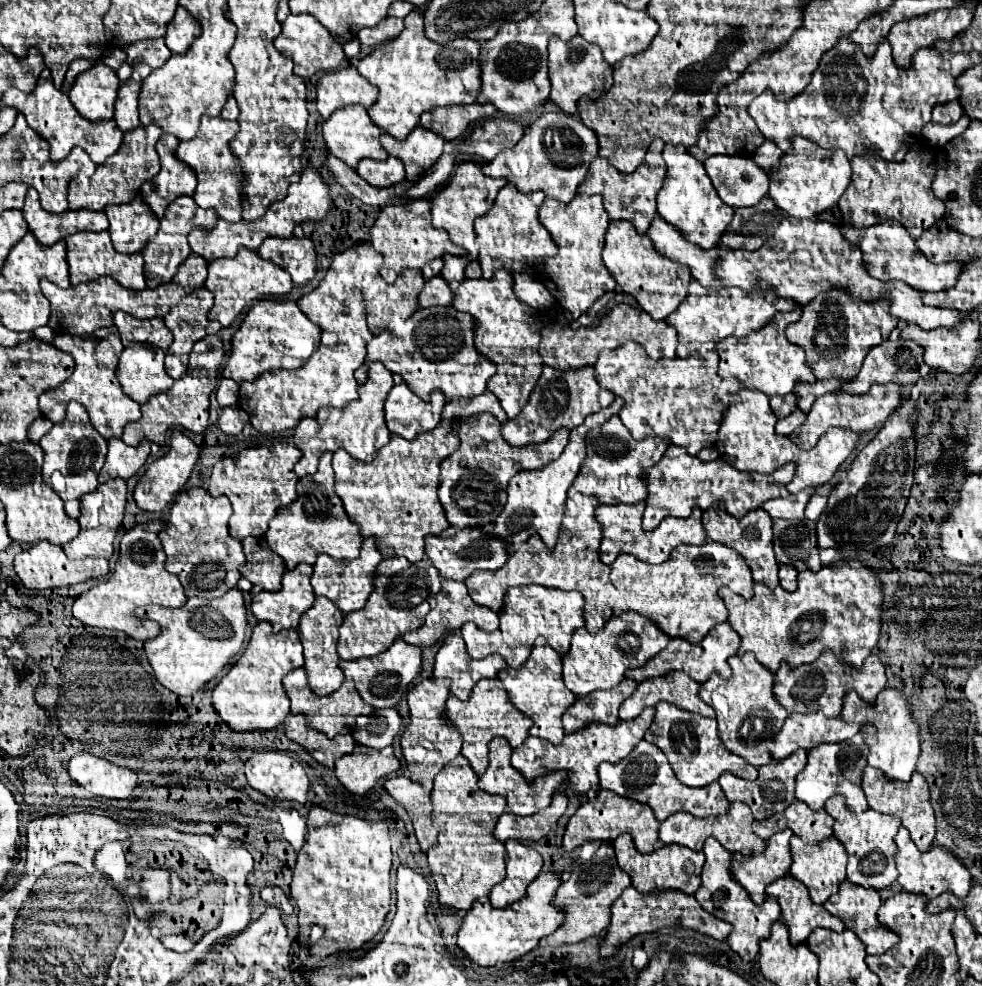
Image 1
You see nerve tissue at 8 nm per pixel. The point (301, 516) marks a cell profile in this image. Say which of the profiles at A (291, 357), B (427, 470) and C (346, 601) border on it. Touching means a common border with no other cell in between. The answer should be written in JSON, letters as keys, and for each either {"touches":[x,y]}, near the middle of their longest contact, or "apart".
{"A":"apart","B":{"touches":[341,499]},"C":{"touches":[339,559]}}

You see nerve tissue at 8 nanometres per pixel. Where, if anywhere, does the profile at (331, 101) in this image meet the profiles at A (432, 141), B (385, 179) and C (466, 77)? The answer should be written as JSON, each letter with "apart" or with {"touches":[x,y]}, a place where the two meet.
{"A":"apart","B":"apart","C":{"touches":[370,83]}}

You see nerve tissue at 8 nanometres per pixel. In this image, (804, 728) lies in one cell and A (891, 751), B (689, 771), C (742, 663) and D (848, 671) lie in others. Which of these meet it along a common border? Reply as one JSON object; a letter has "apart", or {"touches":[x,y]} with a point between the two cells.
{"A":{"touches":[850,722]},"B":"apart","C":{"touches":[774,736]},"D":{"touches":[815,711]}}

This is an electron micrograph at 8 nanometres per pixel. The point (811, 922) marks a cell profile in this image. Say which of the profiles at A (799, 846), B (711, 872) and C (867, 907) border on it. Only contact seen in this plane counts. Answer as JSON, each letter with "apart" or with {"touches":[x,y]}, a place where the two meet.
{"A":{"touches":[807,889]},"B":{"touches":[777,902]},"C":{"touches":[835,915]}}

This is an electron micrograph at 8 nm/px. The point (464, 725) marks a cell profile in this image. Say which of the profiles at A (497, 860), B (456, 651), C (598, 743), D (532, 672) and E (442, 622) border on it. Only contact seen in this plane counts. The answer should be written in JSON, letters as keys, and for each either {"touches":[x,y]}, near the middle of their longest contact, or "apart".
{"A":{"touches":[470,764]},"B":{"touches":[471,690]},"C":{"touches":[521,743]},"D":{"touches":[515,705]},"E":"apart"}

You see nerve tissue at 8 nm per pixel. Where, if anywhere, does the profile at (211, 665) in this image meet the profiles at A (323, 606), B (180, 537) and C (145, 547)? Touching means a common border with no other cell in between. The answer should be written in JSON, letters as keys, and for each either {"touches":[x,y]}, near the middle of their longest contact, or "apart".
{"A":"apart","B":{"touches":[211,599]},"C":{"touches":[154,620]}}

